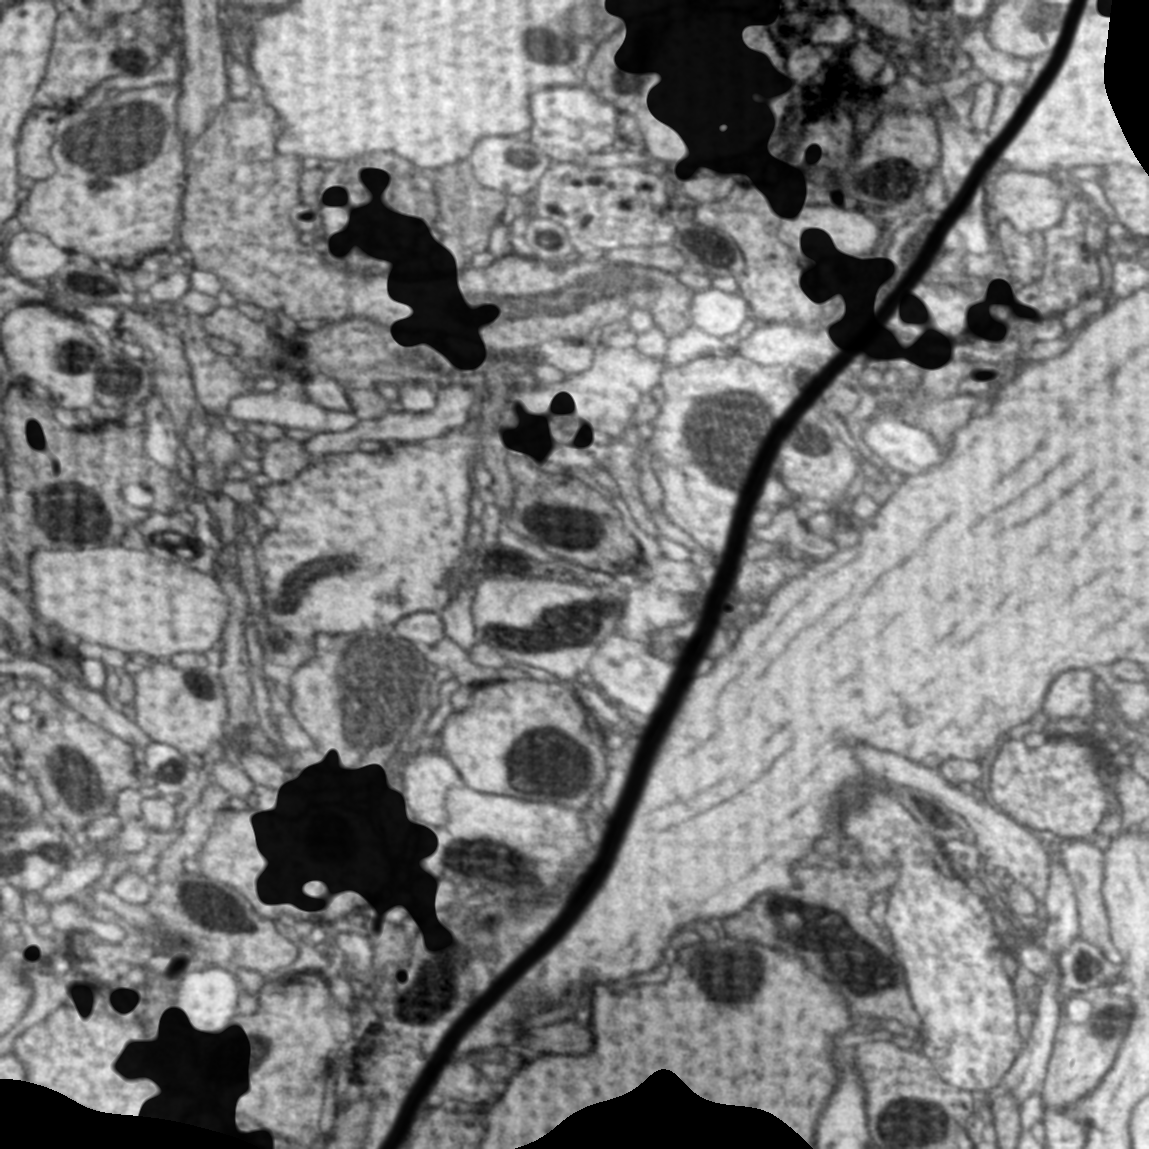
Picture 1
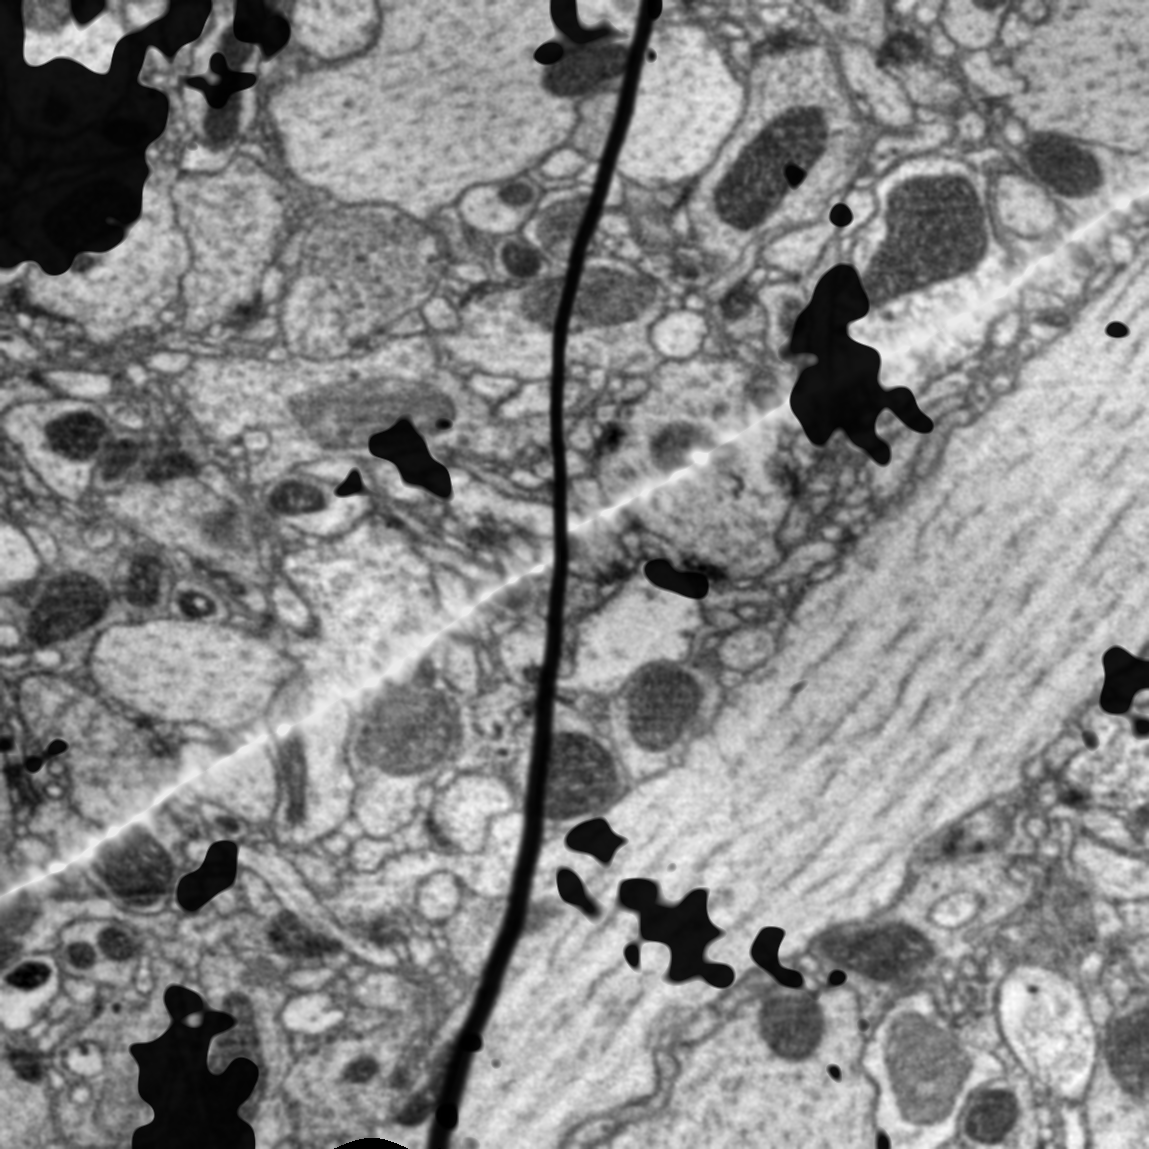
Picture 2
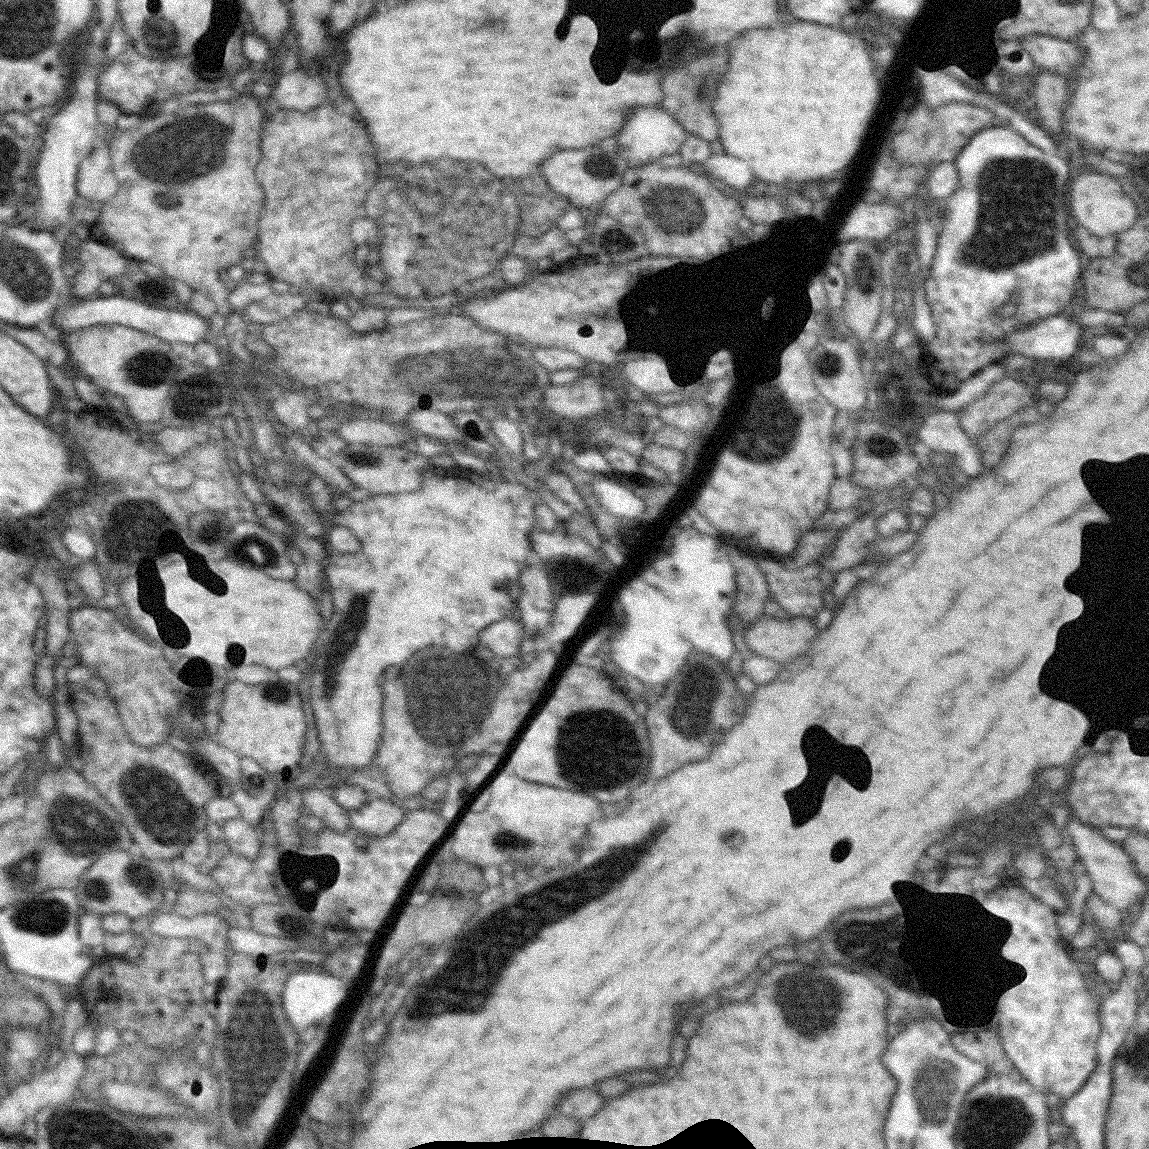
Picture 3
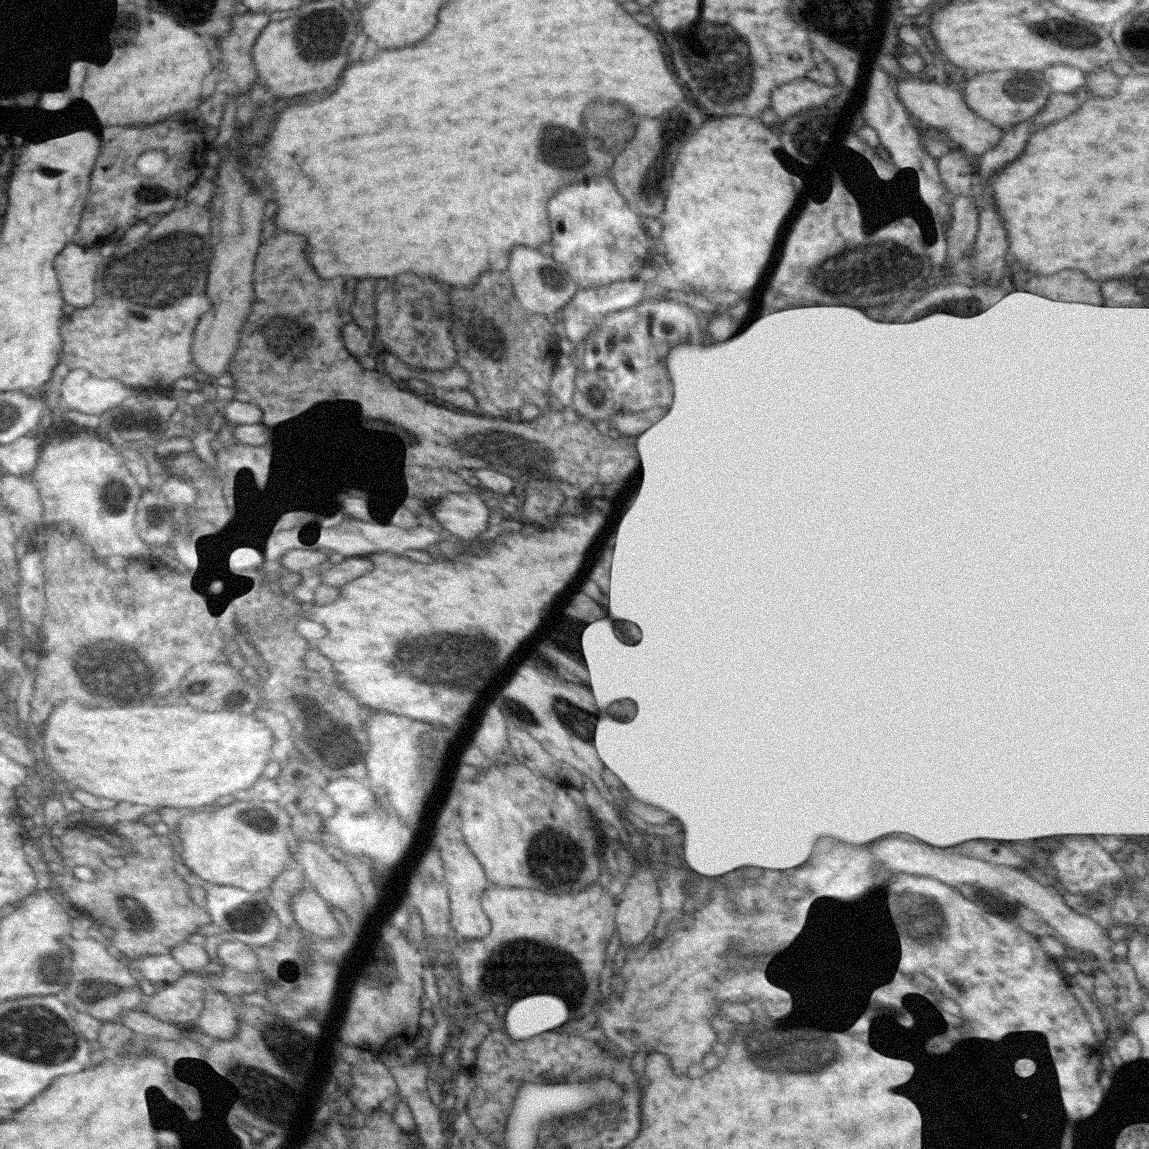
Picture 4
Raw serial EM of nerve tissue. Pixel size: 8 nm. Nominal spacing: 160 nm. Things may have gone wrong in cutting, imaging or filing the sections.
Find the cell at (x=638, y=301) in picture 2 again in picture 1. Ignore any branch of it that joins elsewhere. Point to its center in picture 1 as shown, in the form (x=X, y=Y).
(x=235, y=221)

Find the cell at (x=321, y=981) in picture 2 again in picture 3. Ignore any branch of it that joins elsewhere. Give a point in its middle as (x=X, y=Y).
(x=244, y=942)

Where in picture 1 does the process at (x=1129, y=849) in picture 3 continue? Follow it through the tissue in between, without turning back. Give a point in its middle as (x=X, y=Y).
(x=1085, y=864)

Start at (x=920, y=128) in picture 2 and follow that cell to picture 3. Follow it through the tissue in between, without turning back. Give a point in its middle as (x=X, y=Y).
(x=935, y=135)

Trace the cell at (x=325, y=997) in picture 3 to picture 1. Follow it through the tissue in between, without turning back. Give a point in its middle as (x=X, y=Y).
(x=208, y=1000)

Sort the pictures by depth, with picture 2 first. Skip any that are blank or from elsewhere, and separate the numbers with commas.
2, 3, 1, 4

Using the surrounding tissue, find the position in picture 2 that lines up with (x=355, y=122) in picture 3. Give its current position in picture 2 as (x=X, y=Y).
(x=261, y=176)

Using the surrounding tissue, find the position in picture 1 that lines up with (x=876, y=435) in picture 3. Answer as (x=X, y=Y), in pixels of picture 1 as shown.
(x=803, y=427)

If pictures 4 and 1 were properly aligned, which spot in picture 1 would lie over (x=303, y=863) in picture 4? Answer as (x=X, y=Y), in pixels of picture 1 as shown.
(x=223, y=729)

